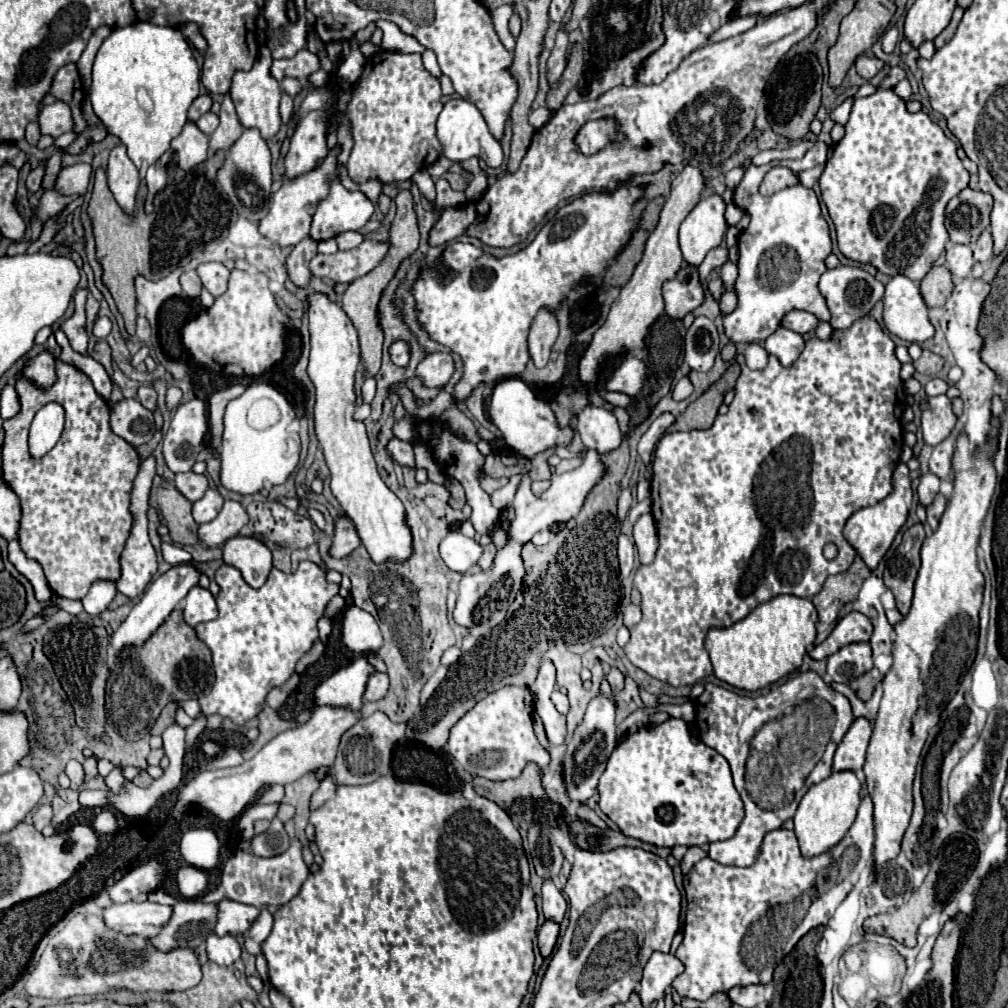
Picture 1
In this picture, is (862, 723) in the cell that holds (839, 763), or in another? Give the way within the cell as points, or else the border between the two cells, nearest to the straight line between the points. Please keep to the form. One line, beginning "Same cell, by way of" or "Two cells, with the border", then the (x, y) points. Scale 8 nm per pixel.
Same cell, by way of (838, 759)

